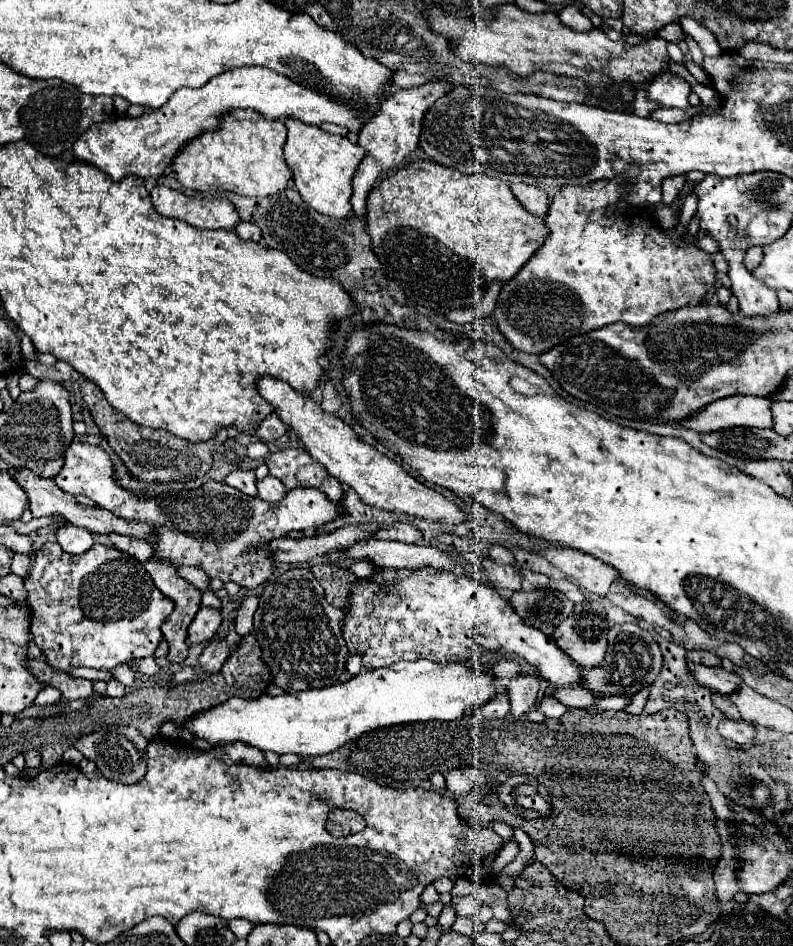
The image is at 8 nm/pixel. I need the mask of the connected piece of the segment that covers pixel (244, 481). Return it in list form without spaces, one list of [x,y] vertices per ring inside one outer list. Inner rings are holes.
[[[234,470],[224,478],[224,482],[228,486],[238,488],[240,492],[244,492],[248,496],[256,496],[256,492],[258,492],[258,488],[256,488],[258,480],[256,480],[256,474],[252,470]]]

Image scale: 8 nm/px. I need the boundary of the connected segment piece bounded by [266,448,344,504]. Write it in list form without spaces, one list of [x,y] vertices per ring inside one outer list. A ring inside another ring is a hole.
[[[286,448],[272,452],[266,458],[266,466],[270,470],[270,476],[282,480],[288,490],[318,488],[334,504],[338,504],[344,496],[340,480],[330,476],[324,466],[320,466],[316,460],[310,458],[310,454],[306,454],[306,450]]]

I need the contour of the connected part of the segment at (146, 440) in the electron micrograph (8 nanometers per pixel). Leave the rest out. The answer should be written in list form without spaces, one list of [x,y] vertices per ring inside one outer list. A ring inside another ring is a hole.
[[[84,380],[80,384],[80,392],[82,392],[84,402],[90,408],[94,422],[100,426],[100,432],[108,438],[110,446],[116,450],[116,454],[128,466],[132,476],[136,476],[140,480],[166,482],[166,480],[192,480],[192,478],[204,476],[212,468],[214,452],[220,452],[230,461],[240,462],[244,459],[224,447],[226,434],[216,434],[216,438],[210,438],[208,442],[188,442],[186,438],[176,438],[174,434],[170,434],[166,430],[152,430],[152,428],[138,426],[136,422],[130,422],[128,418],[124,418],[118,410],[114,410],[106,402],[100,388],[90,380]],[[144,432],[148,432],[148,434],[144,434]]]

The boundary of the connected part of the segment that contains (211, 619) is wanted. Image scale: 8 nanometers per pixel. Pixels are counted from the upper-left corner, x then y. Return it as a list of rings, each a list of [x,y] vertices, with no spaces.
[[[202,606],[198,610],[194,622],[188,628],[188,642],[192,642],[192,644],[208,642],[216,634],[220,624],[222,624],[222,610]]]

